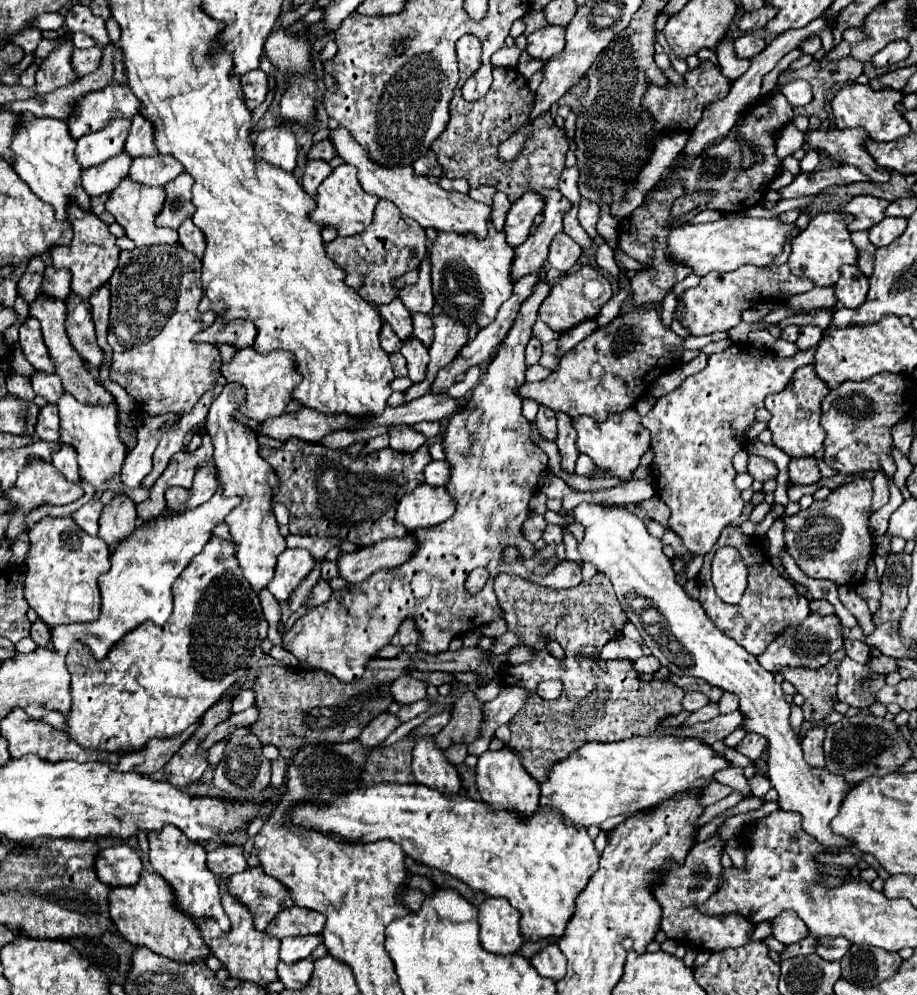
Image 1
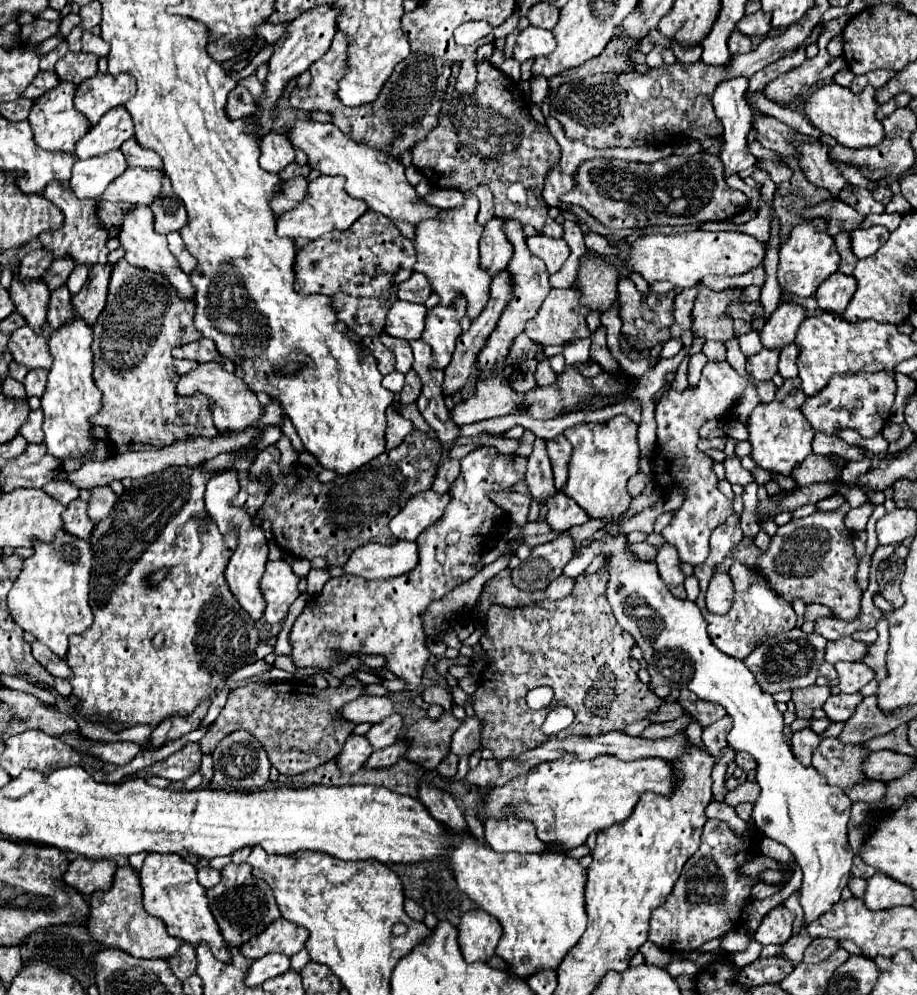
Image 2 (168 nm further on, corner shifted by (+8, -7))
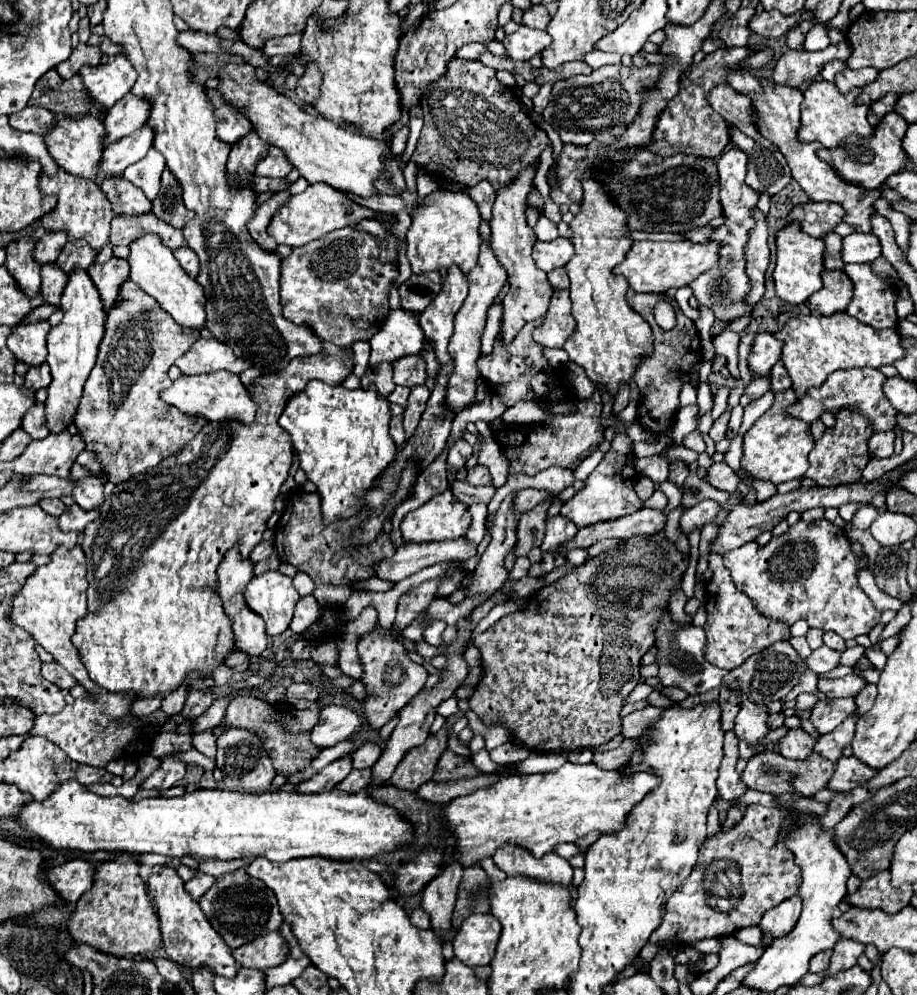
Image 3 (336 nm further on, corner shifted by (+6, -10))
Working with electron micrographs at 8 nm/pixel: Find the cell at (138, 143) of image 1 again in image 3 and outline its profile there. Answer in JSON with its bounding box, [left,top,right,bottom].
[122,148,166,202]

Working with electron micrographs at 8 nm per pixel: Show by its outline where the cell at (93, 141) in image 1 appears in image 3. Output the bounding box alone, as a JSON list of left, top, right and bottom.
[104,92,150,144]

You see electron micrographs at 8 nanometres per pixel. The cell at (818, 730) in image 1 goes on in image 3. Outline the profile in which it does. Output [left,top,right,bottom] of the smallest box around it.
[778,728,814,760]

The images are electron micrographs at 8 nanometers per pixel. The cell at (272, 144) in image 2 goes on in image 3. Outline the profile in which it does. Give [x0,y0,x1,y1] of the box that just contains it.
[256,146,292,178]

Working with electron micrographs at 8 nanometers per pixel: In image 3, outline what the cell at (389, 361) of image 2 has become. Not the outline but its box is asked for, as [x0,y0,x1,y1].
[362,364,396,398]

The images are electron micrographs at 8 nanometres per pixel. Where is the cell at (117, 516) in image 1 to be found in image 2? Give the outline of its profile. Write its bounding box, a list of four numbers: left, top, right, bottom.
[88,487,118,523]

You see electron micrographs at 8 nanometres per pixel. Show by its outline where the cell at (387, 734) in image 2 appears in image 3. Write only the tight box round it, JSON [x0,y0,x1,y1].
[352,744,382,770]

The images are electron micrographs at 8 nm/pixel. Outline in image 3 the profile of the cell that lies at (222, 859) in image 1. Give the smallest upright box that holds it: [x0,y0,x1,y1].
[186,874,214,900]

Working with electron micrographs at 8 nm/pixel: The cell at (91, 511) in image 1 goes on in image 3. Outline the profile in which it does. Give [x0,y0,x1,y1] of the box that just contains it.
[58,504,98,532]

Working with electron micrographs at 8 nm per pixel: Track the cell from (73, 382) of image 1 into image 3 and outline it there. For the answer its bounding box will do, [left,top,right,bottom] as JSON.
[6,236,40,296]

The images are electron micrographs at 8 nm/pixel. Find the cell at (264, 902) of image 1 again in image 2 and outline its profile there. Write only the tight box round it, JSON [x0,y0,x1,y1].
[206,863,280,947]

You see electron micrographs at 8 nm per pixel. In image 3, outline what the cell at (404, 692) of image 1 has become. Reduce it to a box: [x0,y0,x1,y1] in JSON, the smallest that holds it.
[310,704,364,750]

